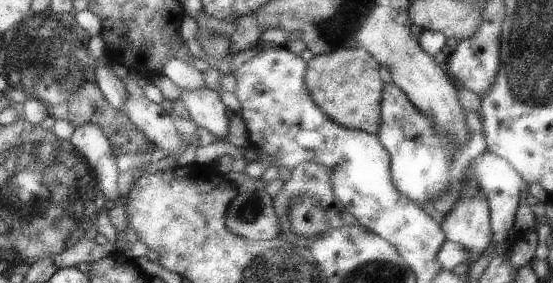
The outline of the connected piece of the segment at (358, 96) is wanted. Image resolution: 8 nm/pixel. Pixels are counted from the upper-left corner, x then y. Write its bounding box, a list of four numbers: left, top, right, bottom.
[307,49,384,135]

